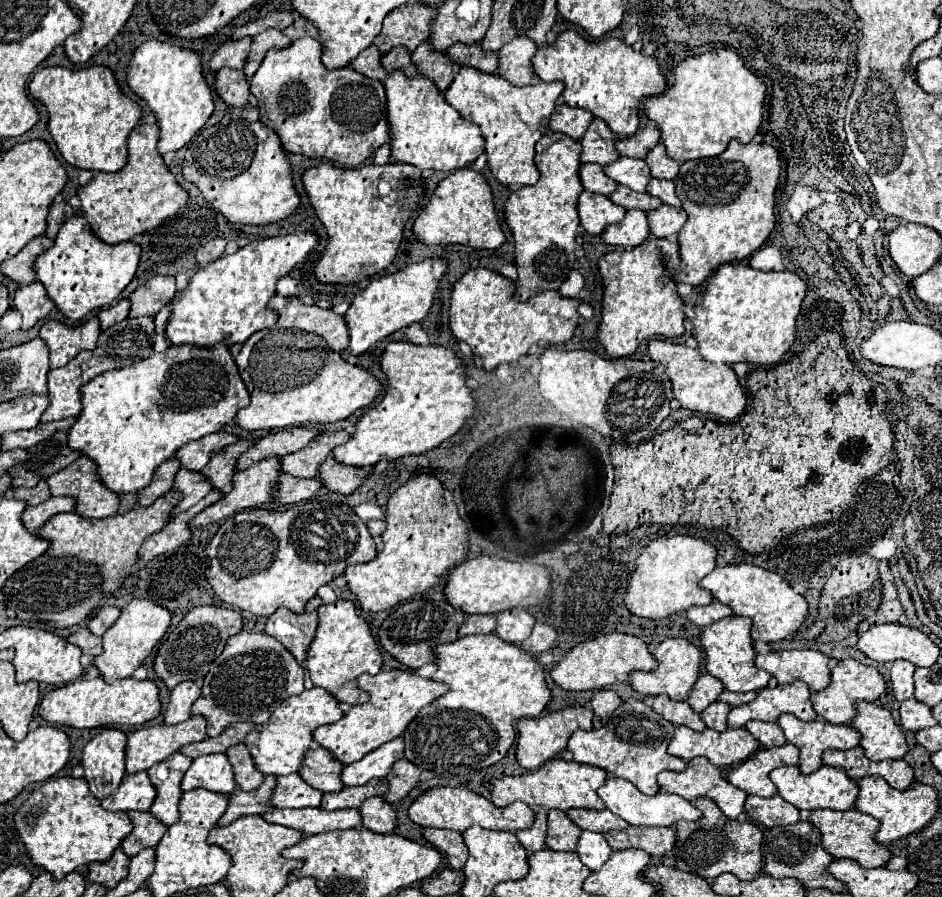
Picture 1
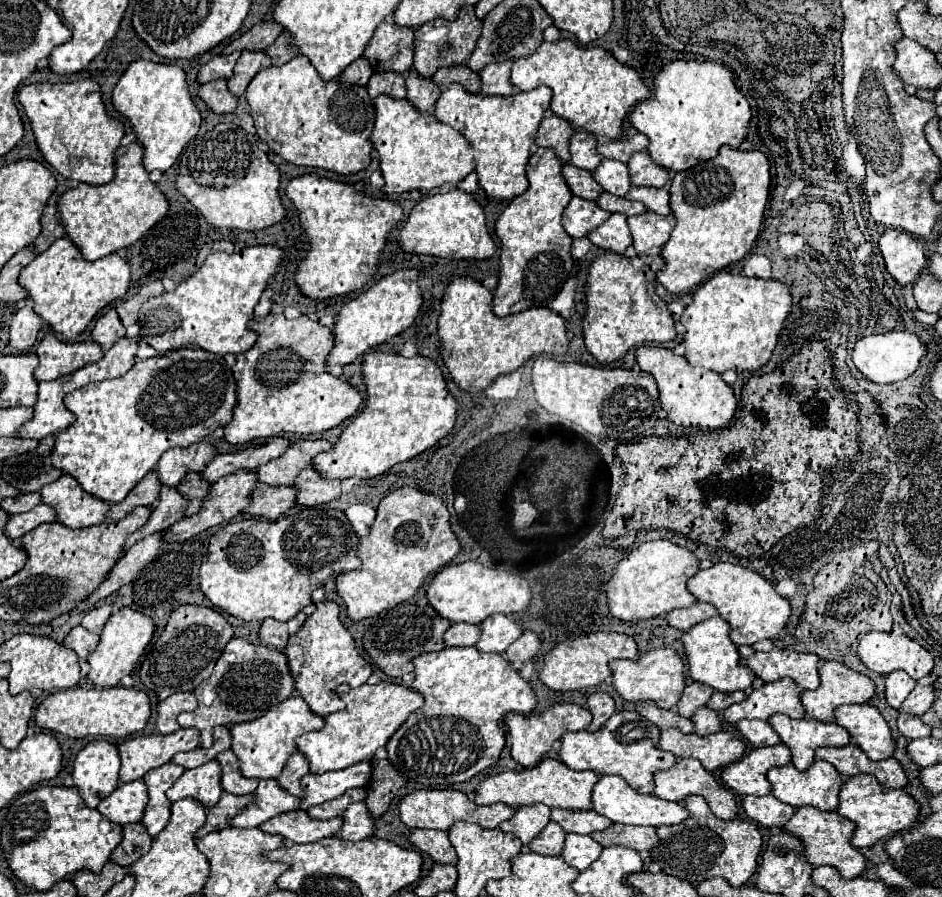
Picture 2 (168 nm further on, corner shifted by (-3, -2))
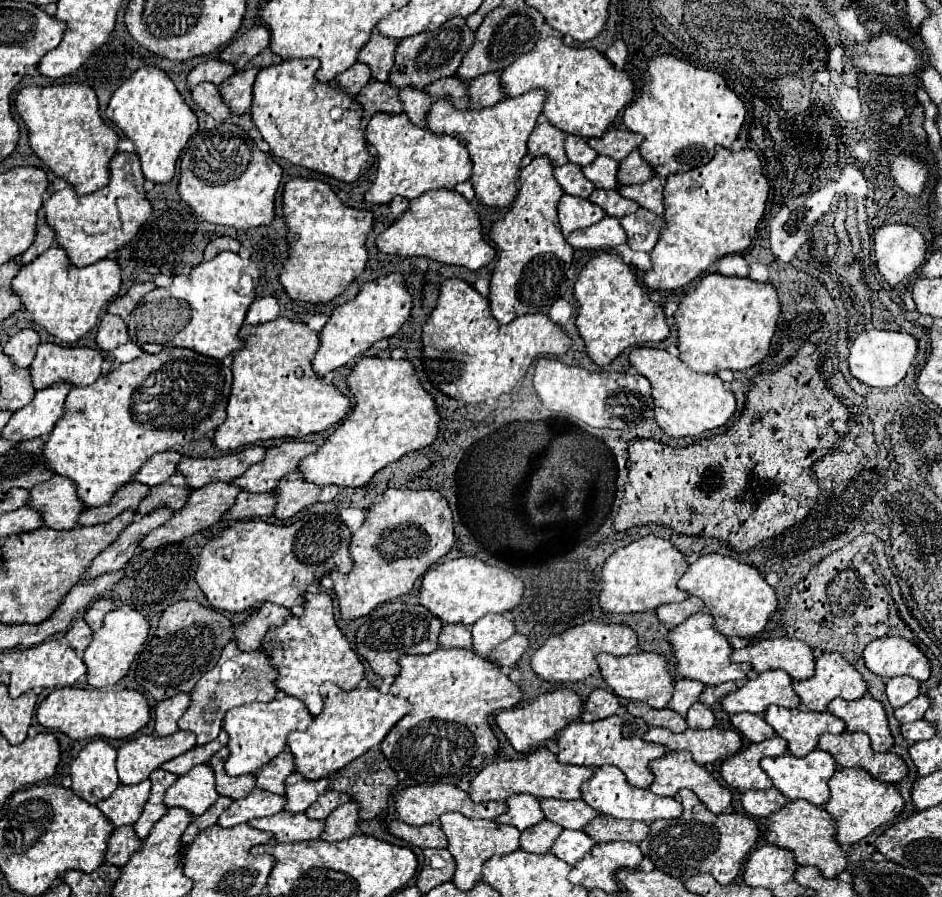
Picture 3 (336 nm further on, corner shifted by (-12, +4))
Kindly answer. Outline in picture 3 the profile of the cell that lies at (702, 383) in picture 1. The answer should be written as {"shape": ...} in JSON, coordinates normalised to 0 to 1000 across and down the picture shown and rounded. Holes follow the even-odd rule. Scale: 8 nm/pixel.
{"shape":[[[671,388],[667,399],[669,408],[677,417],[686,419],[692,428],[694,468],[707,486],[711,488],[741,486],[749,479],[760,479],[769,475],[773,466],[779,462],[781,457],[779,439],[760,417],[735,415],[732,410],[728,410],[728,406],[724,406],[724,401],[709,395],[707,390],[696,390],[696,388]]]}

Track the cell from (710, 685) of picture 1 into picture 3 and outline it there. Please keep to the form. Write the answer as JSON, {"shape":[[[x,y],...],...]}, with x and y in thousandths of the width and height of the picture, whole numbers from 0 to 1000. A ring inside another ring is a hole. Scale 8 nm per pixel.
{"shape":[[[728,756],[718,758],[715,760],[715,774],[713,774],[711,783],[709,783],[709,789],[713,789],[715,794],[728,798],[730,789],[737,783],[741,783],[741,776],[745,774],[745,769],[747,769],[747,763],[741,763],[737,758],[728,758]]]}

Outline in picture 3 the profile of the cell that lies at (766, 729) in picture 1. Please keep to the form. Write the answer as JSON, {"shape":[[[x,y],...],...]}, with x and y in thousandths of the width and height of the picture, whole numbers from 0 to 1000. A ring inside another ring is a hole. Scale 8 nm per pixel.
{"shape":[[[779,796],[775,800],[777,809],[792,821],[796,827],[809,827],[822,821],[822,812],[817,812],[809,796]]]}

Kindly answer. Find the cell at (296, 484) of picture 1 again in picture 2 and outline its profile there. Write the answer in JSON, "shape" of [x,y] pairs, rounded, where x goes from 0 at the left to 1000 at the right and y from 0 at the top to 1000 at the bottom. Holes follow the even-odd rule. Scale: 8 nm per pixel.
{"shape":[[[273,540],[273,544],[266,551],[266,564],[262,564],[260,571],[283,580],[294,580],[313,564],[313,555],[315,555],[315,544],[311,542]]]}

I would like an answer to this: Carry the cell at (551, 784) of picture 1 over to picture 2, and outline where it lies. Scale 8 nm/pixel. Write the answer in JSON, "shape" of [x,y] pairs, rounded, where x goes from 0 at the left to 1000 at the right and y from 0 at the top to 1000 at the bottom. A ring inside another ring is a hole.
{"shape":[[[576,845],[570,854],[559,856],[555,861],[530,861],[525,865],[519,865],[517,870],[511,872],[511,876],[506,878],[506,887],[504,894],[506,896],[525,896],[525,894],[534,894],[542,901],[551,901],[551,899],[564,899],[564,896],[581,896],[583,901],[602,901],[602,903],[627,903],[630,894],[627,894],[627,885],[630,885],[630,876],[634,874],[636,865],[630,858],[606,858],[604,854],[600,854],[596,847],[587,847],[587,845]]]}

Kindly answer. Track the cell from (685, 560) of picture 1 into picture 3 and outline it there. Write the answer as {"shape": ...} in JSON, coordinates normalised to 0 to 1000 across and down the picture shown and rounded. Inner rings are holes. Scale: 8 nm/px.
{"shape":[[[686,598],[662,611],[656,611],[639,631],[639,658],[635,664],[641,682],[684,682],[694,680],[701,673],[724,671],[730,667],[728,660],[718,656],[718,649],[728,638],[730,627],[726,620],[705,600]]]}

